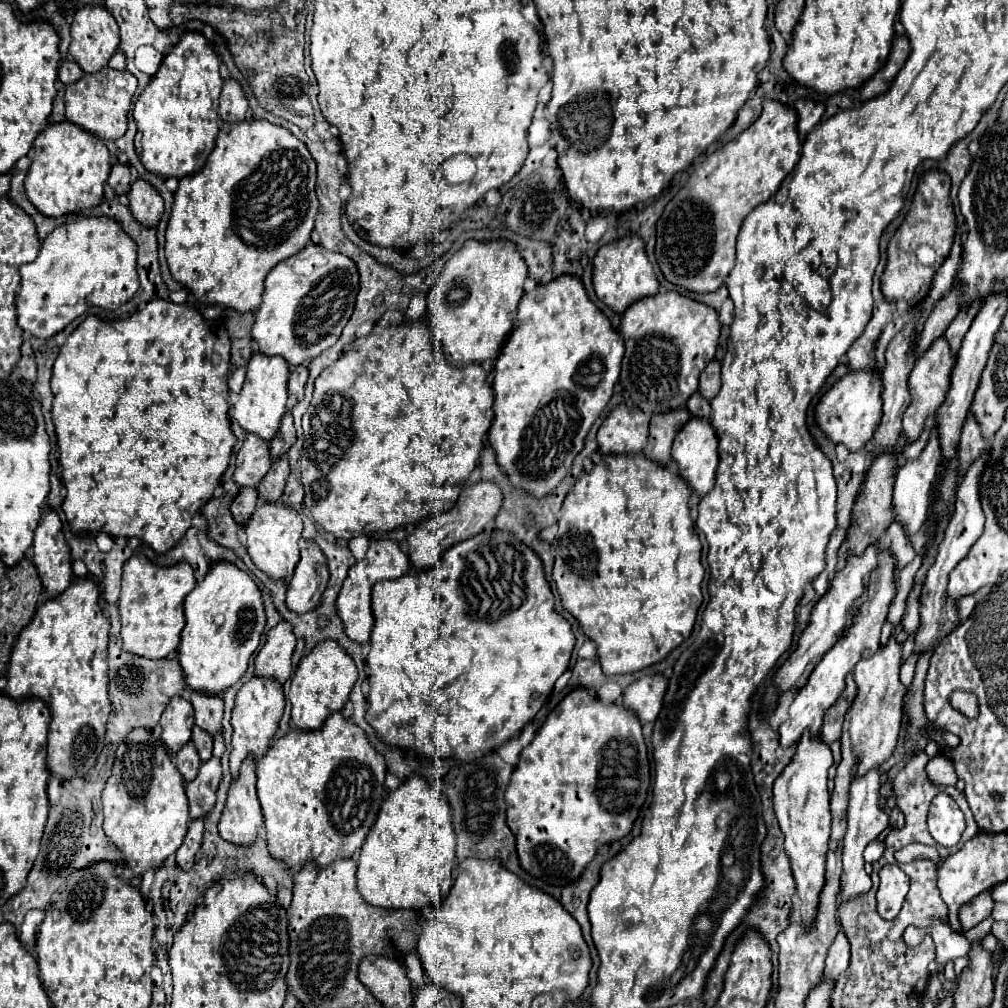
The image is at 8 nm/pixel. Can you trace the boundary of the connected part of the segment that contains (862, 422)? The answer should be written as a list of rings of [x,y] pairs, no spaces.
[[[860,371],[842,377],[838,383],[832,385],[832,389],[820,399],[820,403],[814,409],[814,421],[818,429],[826,433],[826,437],[834,445],[842,443],[848,451],[860,451],[862,447],[866,447],[874,427],[878,427],[878,411],[882,409],[880,387],[880,373],[874,371]]]

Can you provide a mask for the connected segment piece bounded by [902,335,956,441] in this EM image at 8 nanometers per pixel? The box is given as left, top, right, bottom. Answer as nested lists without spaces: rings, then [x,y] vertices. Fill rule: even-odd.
[[[940,335],[928,347],[928,351],[920,359],[916,359],[914,369],[910,373],[910,381],[908,381],[912,403],[908,405],[906,413],[902,415],[902,433],[910,441],[918,441],[920,439],[920,435],[924,433],[924,427],[926,427],[926,419],[930,415],[936,415],[938,409],[940,409],[940,405],[944,403],[946,393],[950,389],[950,375],[952,375],[954,363],[956,363],[956,357],[952,355],[952,347],[950,347],[950,343],[948,343],[948,339],[944,335]]]

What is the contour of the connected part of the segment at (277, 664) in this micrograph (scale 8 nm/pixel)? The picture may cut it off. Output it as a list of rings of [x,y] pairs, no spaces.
[[[280,621],[274,629],[268,631],[266,643],[256,655],[256,675],[274,677],[280,683],[286,683],[292,673],[292,653],[296,649],[296,635],[294,627],[288,621]]]

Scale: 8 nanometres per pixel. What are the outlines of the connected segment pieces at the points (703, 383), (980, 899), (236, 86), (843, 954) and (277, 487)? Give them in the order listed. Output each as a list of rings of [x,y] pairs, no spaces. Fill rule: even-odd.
[[[710,359],[706,365],[706,371],[702,371],[702,375],[700,375],[698,391],[702,391],[702,395],[706,395],[706,399],[712,399],[720,391],[720,367],[722,365],[718,359]]]
[[[982,891],[982,895],[976,895],[970,903],[966,903],[966,907],[962,907],[962,915],[960,915],[960,923],[962,923],[964,931],[968,931],[974,925],[978,925],[980,921],[988,919],[992,915],[994,903],[996,901],[992,899],[992,891]]]
[[[226,79],[222,93],[220,93],[220,117],[224,121],[242,121],[246,119],[248,111],[248,99],[244,95],[244,89],[240,81]]]
[[[838,931],[828,957],[826,957],[826,967],[824,967],[824,977],[832,981],[832,985],[838,983],[838,977],[848,969],[848,959],[850,959],[850,945],[846,943],[842,931]]]
[[[282,455],[282,457],[274,459],[270,471],[264,475],[264,479],[262,479],[260,485],[258,485],[260,499],[262,499],[262,501],[278,501],[278,497],[280,497],[282,491],[284,491],[284,485],[286,485],[288,475],[290,475],[288,457]]]

